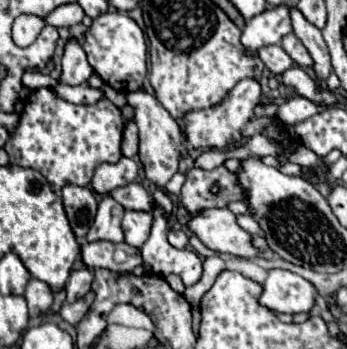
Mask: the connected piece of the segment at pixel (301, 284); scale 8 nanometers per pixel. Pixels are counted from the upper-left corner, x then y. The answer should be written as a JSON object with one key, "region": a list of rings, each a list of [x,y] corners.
{"region":[[[276,268],[268,272],[258,302],[272,312],[298,314],[310,312],[310,308],[314,306],[314,294],[316,288],[308,280],[290,270]]]}

